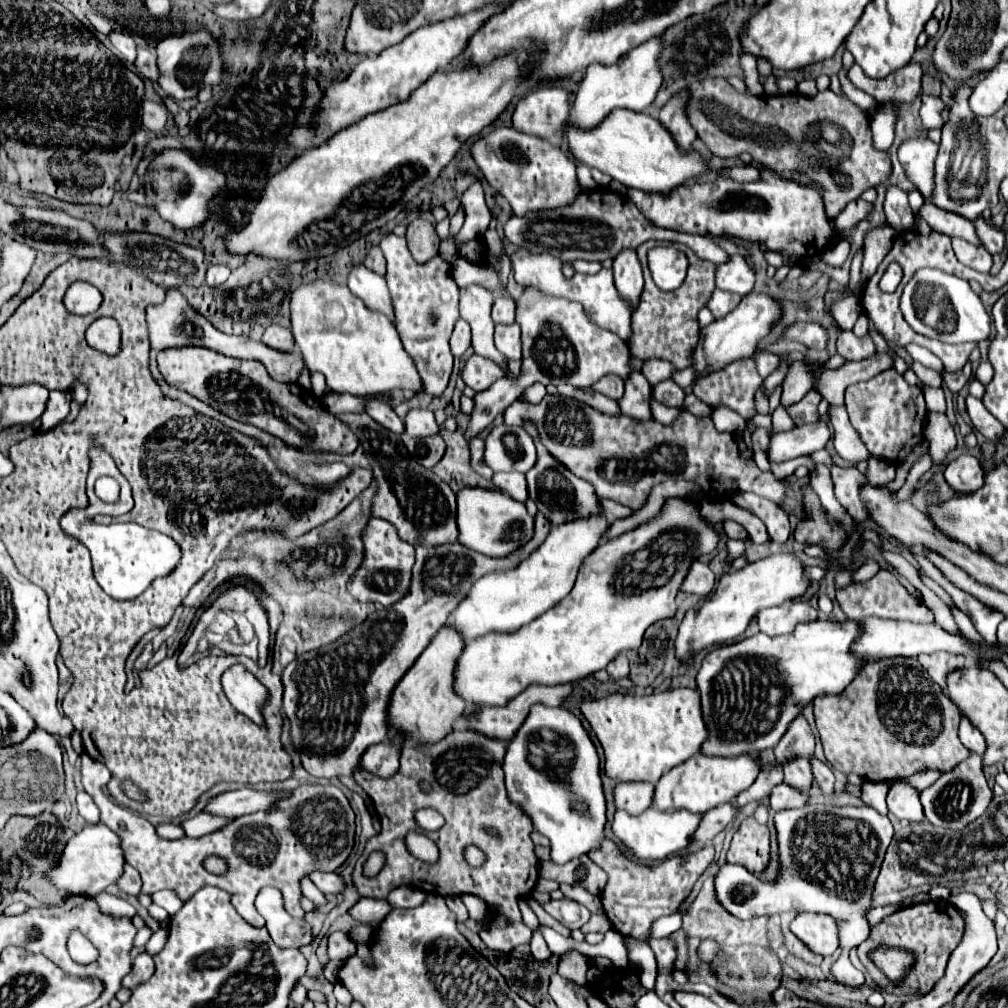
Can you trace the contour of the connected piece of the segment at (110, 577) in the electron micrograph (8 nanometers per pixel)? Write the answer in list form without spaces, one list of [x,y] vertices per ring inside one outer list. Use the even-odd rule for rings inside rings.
[[[97,448],[91,450],[91,472],[89,472],[86,481],[86,493],[91,504],[87,508],[73,508],[73,510],[66,512],[60,520],[60,526],[66,534],[76,538],[79,542],[83,542],[89,548],[91,558],[93,558],[95,580],[99,582],[99,586],[115,600],[131,600],[131,598],[137,598],[143,590],[147,590],[149,584],[155,578],[167,576],[169,572],[175,570],[175,566],[181,560],[181,548],[169,536],[147,529],[134,522],[110,525],[93,522],[92,517],[96,514],[117,515],[117,513],[126,513],[127,510],[133,508],[131,486],[121,476],[115,462],[111,462],[111,460],[113,458],[107,456],[105,452],[101,452]],[[101,476],[111,476],[119,482],[121,498],[117,502],[107,504],[107,502],[103,502],[101,498],[95,496],[93,486],[95,486],[95,480],[101,478]]]

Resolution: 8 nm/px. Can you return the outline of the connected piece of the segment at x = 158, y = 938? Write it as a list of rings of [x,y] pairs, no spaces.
[[[161,928],[159,932],[155,932],[151,938],[149,938],[149,942],[147,942],[147,952],[151,954],[151,956],[155,956],[163,946],[165,946],[165,942],[167,942],[167,938],[169,938],[169,932],[165,930],[165,928]]]

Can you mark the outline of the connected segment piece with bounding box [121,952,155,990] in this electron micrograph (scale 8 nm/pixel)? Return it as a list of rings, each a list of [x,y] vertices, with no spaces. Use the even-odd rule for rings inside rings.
[[[145,952],[145,954],[139,954],[135,960],[133,960],[133,970],[123,978],[121,986],[123,988],[129,988],[133,990],[135,986],[139,986],[141,982],[149,980],[155,972],[155,964],[153,964],[153,958]]]

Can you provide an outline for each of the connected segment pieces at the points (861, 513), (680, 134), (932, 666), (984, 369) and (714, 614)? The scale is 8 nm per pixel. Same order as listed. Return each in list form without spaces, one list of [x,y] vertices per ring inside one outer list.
[[[833,464],[830,468],[833,488],[835,488],[835,498],[839,504],[853,516],[855,520],[867,520],[867,508],[859,500],[859,486],[865,482],[865,476],[853,466],[853,468],[843,468]]]
[[[687,92],[683,94],[675,94],[659,112],[659,122],[663,122],[663,126],[667,126],[669,134],[675,138],[675,144],[679,146],[679,150],[687,152],[691,148],[691,142],[697,138],[697,132],[691,128],[687,114],[685,114],[685,102],[687,100]]]
[[[947,652],[921,654],[917,660],[943,690],[947,690],[947,674],[951,674],[953,670],[961,670],[967,664],[963,656],[953,656]]]
[[[981,362],[979,368],[975,370],[975,378],[981,380],[983,384],[989,384],[991,378],[993,378],[993,366],[989,362]]]
[[[773,554],[749,562],[741,570],[723,574],[715,594],[711,594],[709,598],[705,598],[685,614],[679,626],[679,638],[675,642],[677,656],[685,660],[685,656],[691,656],[703,648],[741,636],[749,626],[751,618],[759,612],[759,608],[779,606],[785,600],[801,598],[807,592],[807,588],[809,588],[809,578],[805,576],[805,564],[795,554]]]

